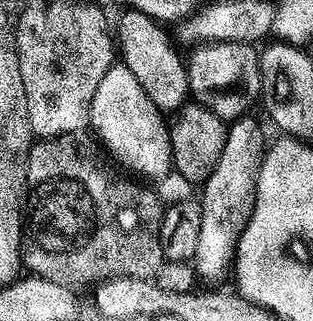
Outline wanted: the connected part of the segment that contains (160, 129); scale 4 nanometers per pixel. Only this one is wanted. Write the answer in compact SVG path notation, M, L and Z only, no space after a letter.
M112 63L101 78L101 83L97 83L89 125L102 148L115 156L114 164L124 165L119 167L128 174L147 183L158 183L162 177L173 172L168 118L157 107L157 103L145 95L141 83L137 83L133 71L129 71L127 65Z

